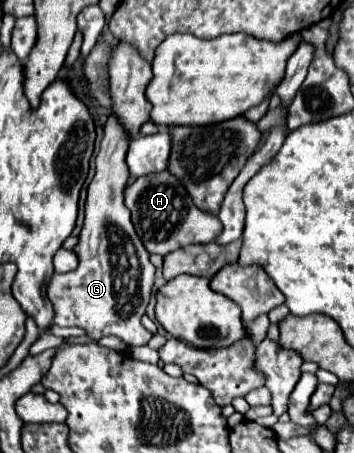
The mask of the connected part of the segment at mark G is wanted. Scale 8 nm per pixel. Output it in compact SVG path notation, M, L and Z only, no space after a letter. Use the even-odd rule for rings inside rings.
M107 119L105 123L105 133L101 139L101 149L95 159L97 171L93 181L89 183L87 189L87 203L85 203L85 223L79 233L79 245L75 247L75 253L79 255L79 265L71 273L63 275L53 275L47 287L47 297L53 303L55 309L55 325L59 327L81 327L85 333L93 339L99 341L105 335L115 335L123 339L127 345L147 345L149 339L153 337L143 325L141 317L145 313L145 307L149 303L153 279L155 279L155 267L149 261L149 253L143 247L141 239L137 237L133 223L131 223L131 213L127 211L123 203L123 191L127 187L129 171L125 163L125 155L129 149L129 137L123 131L123 127L115 119Z

